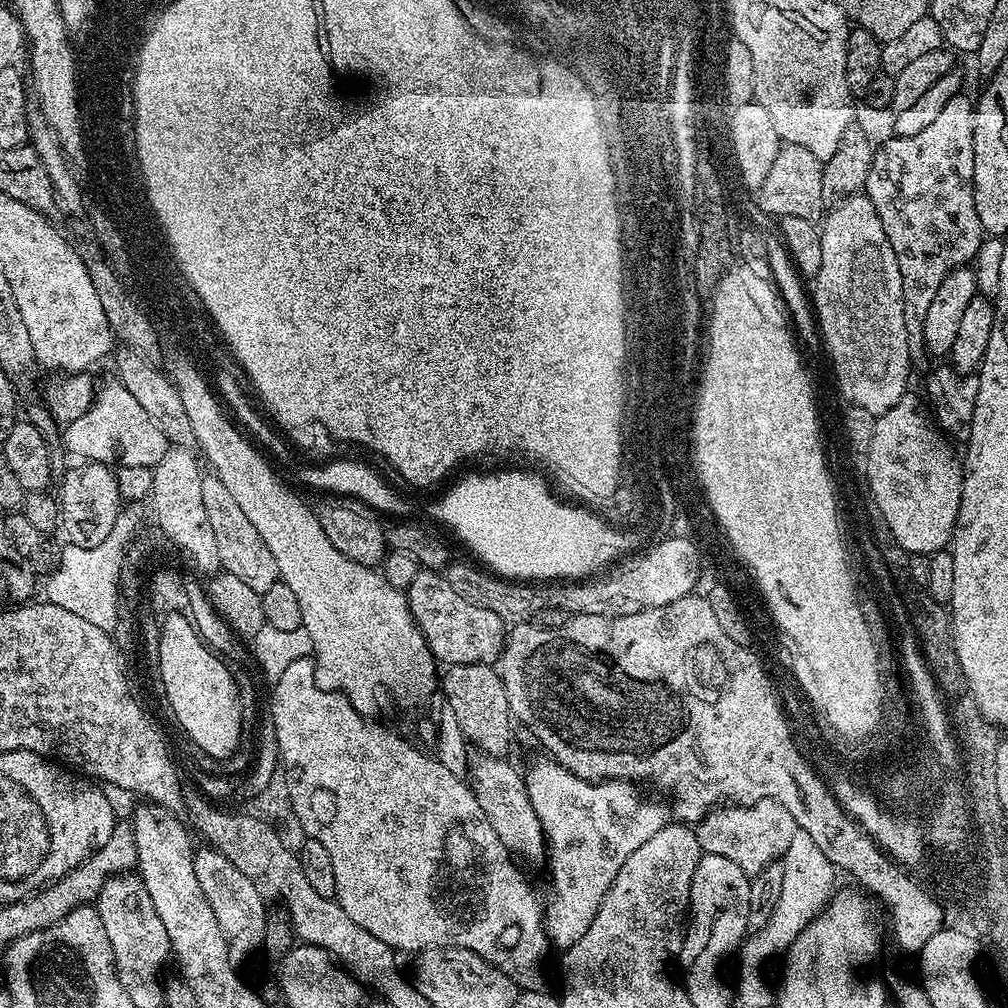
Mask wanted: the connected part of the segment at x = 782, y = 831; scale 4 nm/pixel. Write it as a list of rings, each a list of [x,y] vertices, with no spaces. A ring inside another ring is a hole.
[[[759,800],[756,804],[717,806],[695,825],[701,853],[718,854],[738,862],[750,878],[757,876],[770,862],[790,846],[796,833],[796,819],[786,806],[773,800]]]

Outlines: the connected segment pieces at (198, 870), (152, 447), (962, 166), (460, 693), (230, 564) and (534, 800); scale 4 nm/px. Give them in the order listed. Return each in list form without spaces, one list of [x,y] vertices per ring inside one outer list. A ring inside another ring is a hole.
[[[211,846],[197,847],[194,852],[194,874],[198,874],[198,886],[202,886],[202,894],[214,909],[214,918],[218,918],[218,926],[222,926],[222,934],[228,943],[228,954],[233,961],[248,960],[261,951],[263,931],[266,930],[268,912],[266,902],[258,894],[254,882],[230,862],[216,848]]]
[[[116,378],[95,393],[88,412],[77,421],[70,422],[63,432],[69,450],[80,456],[76,458],[120,468],[146,466],[153,469],[170,447],[162,430],[158,430],[150,414],[146,414],[142,402],[138,402],[138,398],[134,398],[134,394],[130,394],[130,390],[126,390],[126,386]]]
[[[961,94],[950,98],[950,102],[946,102],[946,110],[942,110],[942,114],[938,114],[938,119],[930,126],[926,126],[926,130],[909,136],[893,135],[892,140],[886,141],[881,148],[879,145],[873,151],[870,174],[866,174],[866,182],[862,189],[863,195],[870,198],[870,202],[874,204],[874,210],[878,212],[878,222],[882,222],[882,230],[886,232],[886,238],[890,242],[890,246],[894,248],[894,258],[898,258],[898,270],[902,270],[902,310],[906,314],[908,351],[912,354],[916,354],[916,351],[919,353],[924,347],[922,326],[926,322],[926,310],[930,307],[930,301],[934,299],[938,286],[942,286],[942,278],[946,278],[946,274],[950,274],[954,269],[963,268],[972,262],[968,260],[975,258],[976,251],[980,248],[980,239],[985,239],[986,236],[978,222],[978,210],[974,206],[974,186],[972,185],[974,178],[974,104],[971,99],[967,100],[966,96]]]
[[[454,664],[442,676],[443,699],[454,710],[461,732],[473,749],[485,756],[509,755],[512,748],[512,711],[506,698],[506,686],[492,664]]]
[[[205,474],[202,478],[202,502],[206,505],[206,514],[210,517],[210,526],[214,526],[214,538],[218,541],[221,569],[234,578],[242,578],[246,586],[263,594],[280,580],[278,562],[274,562],[274,554],[270,554],[266,542],[258,535],[258,529],[246,518],[245,512],[238,507],[238,501],[230,495],[230,490],[214,474]]]
[[[551,758],[536,760],[523,773],[524,785],[530,794],[530,802],[538,814],[544,827],[546,841],[546,865],[548,876],[552,879],[552,893],[548,896],[548,904],[543,905],[544,931],[549,941],[560,950],[567,950],[590,930],[590,922],[594,922],[594,914],[598,914],[598,906],[602,906],[602,898],[610,890],[618,870],[622,870],[622,862],[642,846],[642,842],[654,838],[664,824],[669,823],[670,812],[656,800],[643,796],[637,785],[631,780],[601,780],[593,782],[583,780],[570,770],[566,770]]]

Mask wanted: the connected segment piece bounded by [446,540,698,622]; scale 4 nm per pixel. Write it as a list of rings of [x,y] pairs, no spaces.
[[[676,540],[675,543],[660,545],[655,551],[648,553],[648,556],[631,561],[621,570],[611,570],[609,580],[584,578],[579,582],[548,582],[543,586],[533,586],[528,582],[513,582],[511,579],[489,574],[479,567],[471,568],[468,564],[456,562],[449,563],[446,575],[454,590],[458,590],[458,594],[462,594],[462,598],[470,603],[486,610],[494,610],[494,614],[498,614],[498,618],[506,622],[524,622],[546,607],[581,616],[625,616],[654,606],[666,606],[697,591],[697,584],[692,581],[697,563],[692,547],[683,540]]]

